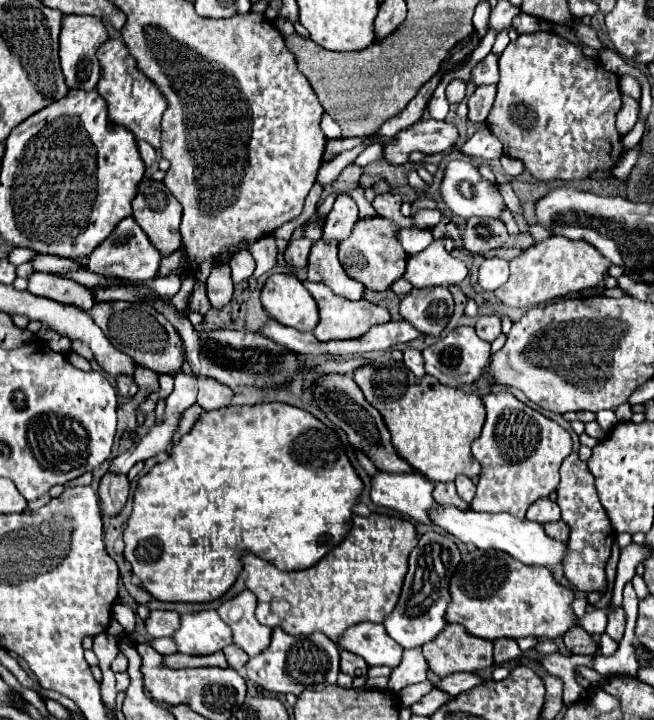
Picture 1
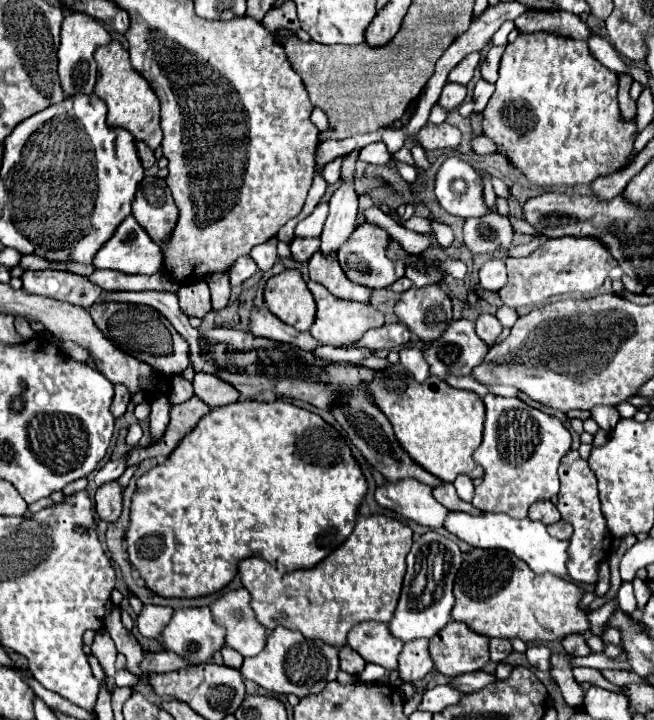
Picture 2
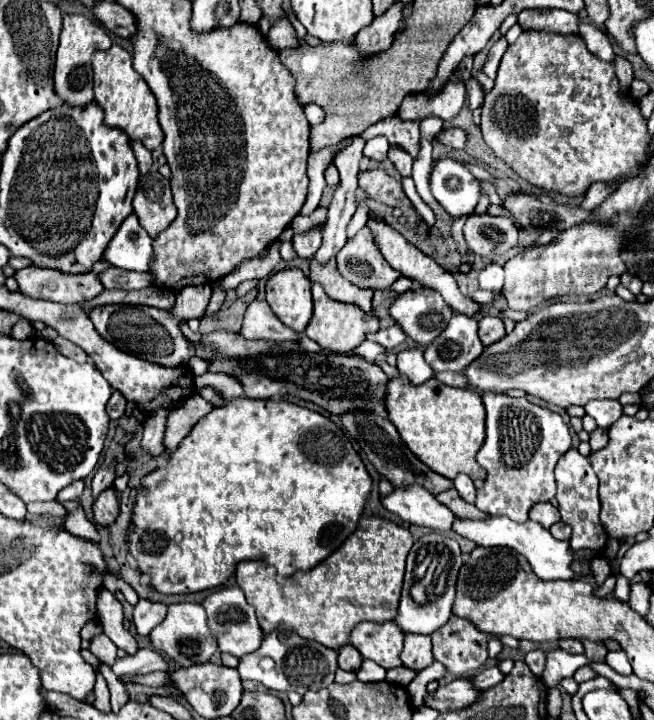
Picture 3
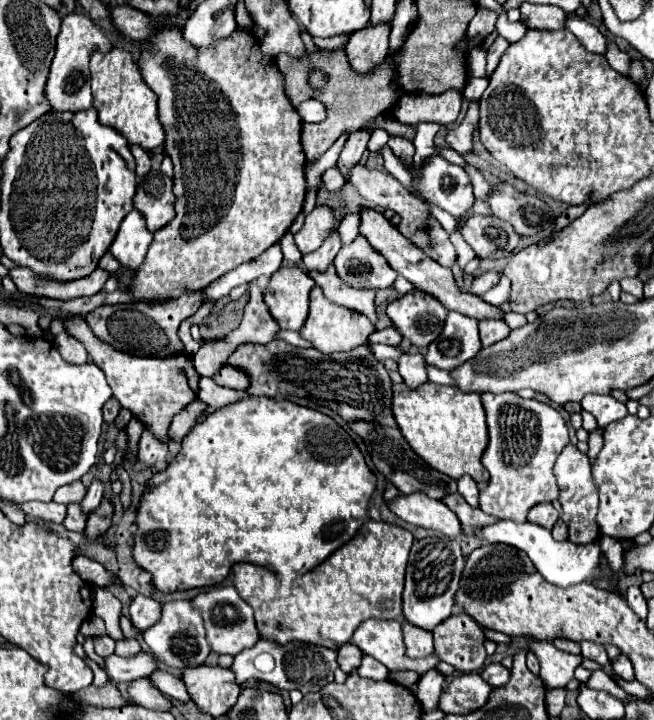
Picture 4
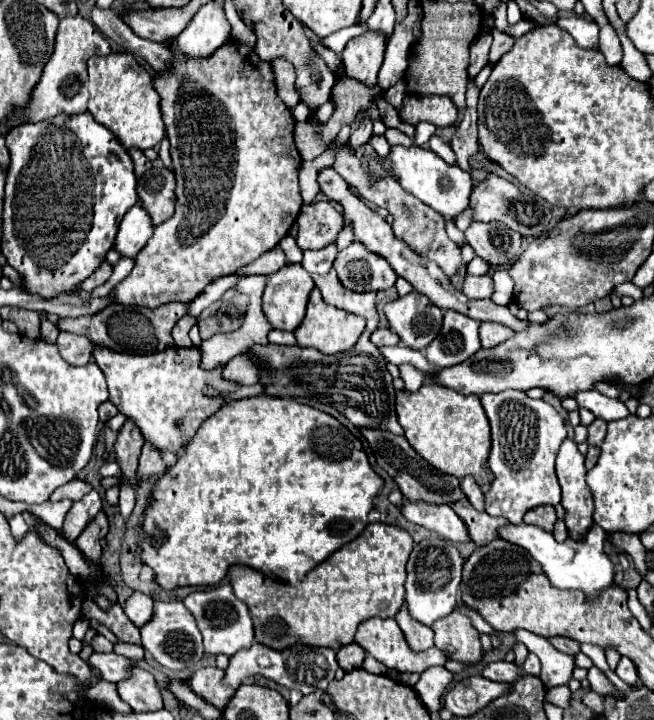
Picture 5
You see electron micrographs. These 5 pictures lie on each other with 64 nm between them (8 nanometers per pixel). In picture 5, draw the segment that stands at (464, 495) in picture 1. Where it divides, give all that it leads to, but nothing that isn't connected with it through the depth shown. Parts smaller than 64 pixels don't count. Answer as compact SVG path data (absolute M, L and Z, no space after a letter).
M466 476L466 478L460 480L460 488L462 488L462 492L466 494L468 502L470 502L476 510L482 510L482 506L484 506L484 494L482 494L480 486L476 484L476 480L474 480L472 476Z

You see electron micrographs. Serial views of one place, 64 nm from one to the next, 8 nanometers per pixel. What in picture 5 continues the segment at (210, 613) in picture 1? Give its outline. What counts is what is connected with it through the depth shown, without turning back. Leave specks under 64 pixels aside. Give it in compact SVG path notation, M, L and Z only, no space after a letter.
M156 602L154 604L154 618L140 628L142 632L142 646L148 650L158 664L170 670L184 670L196 666L204 656L202 634L196 628L196 620L192 612L182 602Z

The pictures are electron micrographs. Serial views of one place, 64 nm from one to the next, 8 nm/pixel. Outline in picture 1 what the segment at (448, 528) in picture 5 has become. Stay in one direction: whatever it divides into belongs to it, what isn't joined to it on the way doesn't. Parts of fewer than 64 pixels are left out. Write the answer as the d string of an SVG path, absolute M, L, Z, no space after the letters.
M378 470L378 474L370 478L370 484L370 500L374 504L398 510L416 522L428 524L428 508L434 502L434 482L416 472L392 474Z

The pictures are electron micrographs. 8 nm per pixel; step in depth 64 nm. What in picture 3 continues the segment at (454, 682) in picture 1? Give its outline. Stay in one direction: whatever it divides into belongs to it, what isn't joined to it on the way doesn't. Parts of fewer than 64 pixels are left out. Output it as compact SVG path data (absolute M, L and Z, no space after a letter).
M496 666L492 668L480 668L474 676L472 676L472 684L478 688L478 690L486 690L486 688L492 688L496 684L500 684L504 680L504 676L500 674L500 670Z

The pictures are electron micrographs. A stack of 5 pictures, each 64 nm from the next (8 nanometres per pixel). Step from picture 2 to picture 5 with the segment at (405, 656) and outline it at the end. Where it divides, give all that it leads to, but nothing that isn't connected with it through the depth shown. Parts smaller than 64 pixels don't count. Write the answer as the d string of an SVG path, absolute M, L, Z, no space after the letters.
M402 606L402 610L396 614L396 622L398 622L398 626L402 628L404 638L408 640L408 646L410 646L414 652L424 652L424 650L428 650L428 648L434 646L434 644L432 644L432 636L434 636L432 628L428 628L428 626L424 626L424 624L416 624L416 620L412 620L412 618L408 616L408 612L404 612L404 606Z

